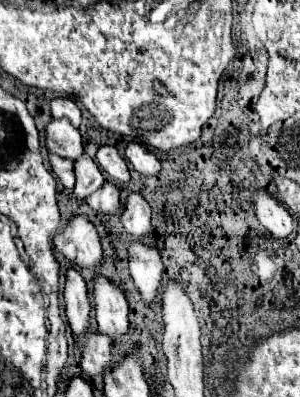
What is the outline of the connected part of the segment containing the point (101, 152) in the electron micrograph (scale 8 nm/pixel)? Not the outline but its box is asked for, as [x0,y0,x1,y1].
[96,146,130,182]

